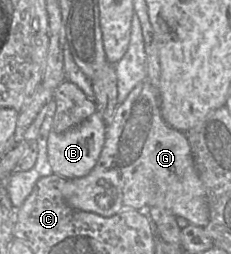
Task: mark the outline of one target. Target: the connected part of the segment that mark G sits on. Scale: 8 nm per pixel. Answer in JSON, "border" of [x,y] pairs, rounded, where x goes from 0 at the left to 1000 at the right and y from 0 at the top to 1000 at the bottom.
{"border":[[[645,311],[597,327],[506,417],[463,496],[455,567],[416,654],[364,697],[286,705],[273,772],[303,815],[446,854],[481,854],[541,823],[602,835],[675,815],[727,827],[823,886],[887,894],[913,870],[887,740],[844,661],[810,528],[710,476],[680,350]]]}

